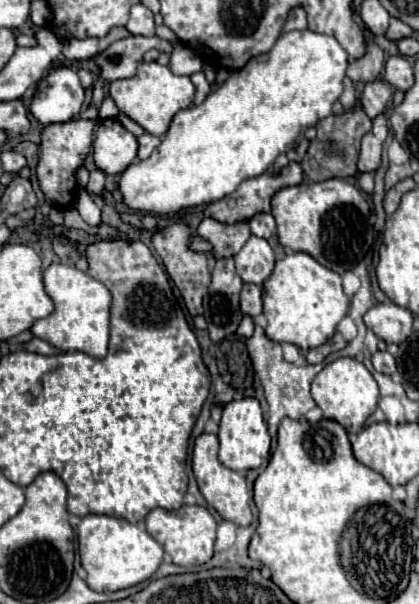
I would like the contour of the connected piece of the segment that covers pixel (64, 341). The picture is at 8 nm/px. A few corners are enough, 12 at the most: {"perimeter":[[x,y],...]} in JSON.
{"perimeter":[[77,267],[43,273],[55,311],[31,333],[105,357],[111,293]]}

